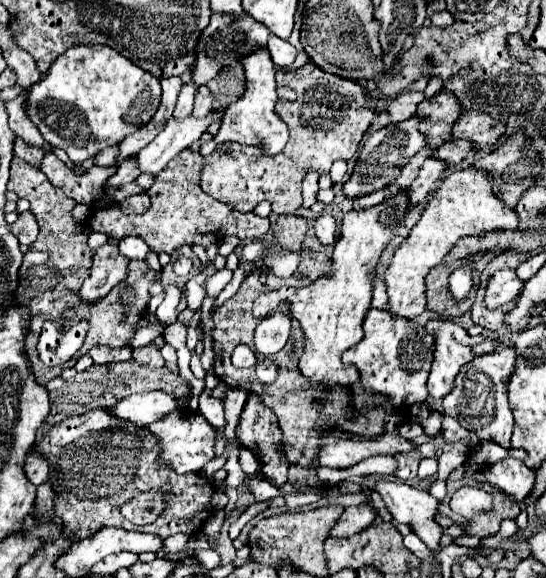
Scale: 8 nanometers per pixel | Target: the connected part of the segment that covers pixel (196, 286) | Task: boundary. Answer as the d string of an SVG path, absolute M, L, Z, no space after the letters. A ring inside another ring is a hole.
M202 271L200 275L194 275L194 277L186 283L186 287L184 287L184 295L186 295L186 299L188 299L188 307L178 315L178 321L184 323L186 327L190 327L192 315L200 309L200 303L202 303L204 295L206 295L206 291L204 291L204 283L206 283L206 279L213 274L214 273L206 273L206 271Z

